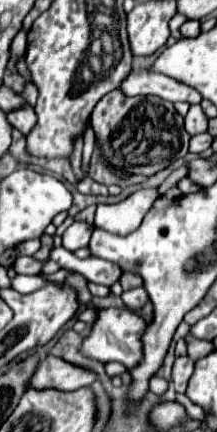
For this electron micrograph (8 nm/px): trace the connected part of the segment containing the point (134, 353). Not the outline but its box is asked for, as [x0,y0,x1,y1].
[82,307,148,371]

